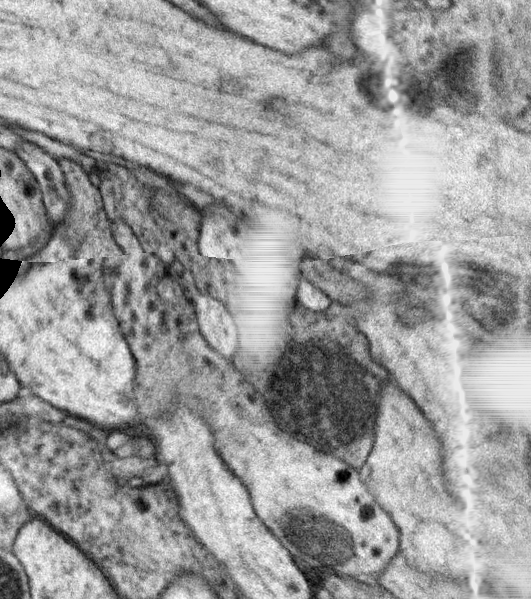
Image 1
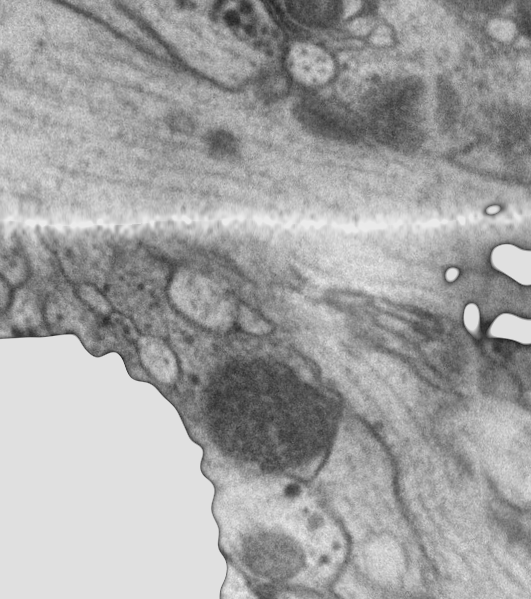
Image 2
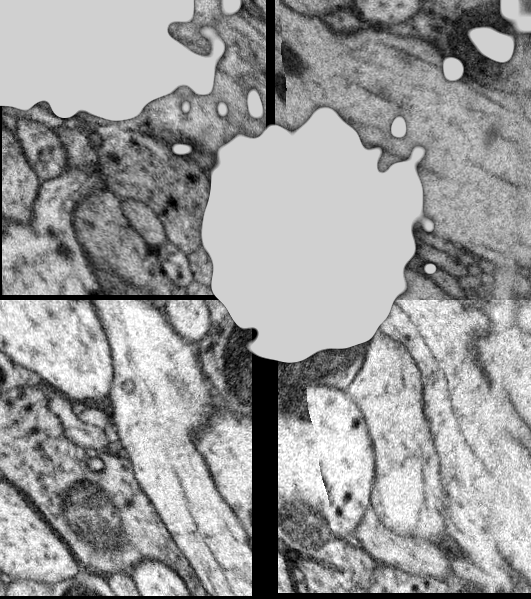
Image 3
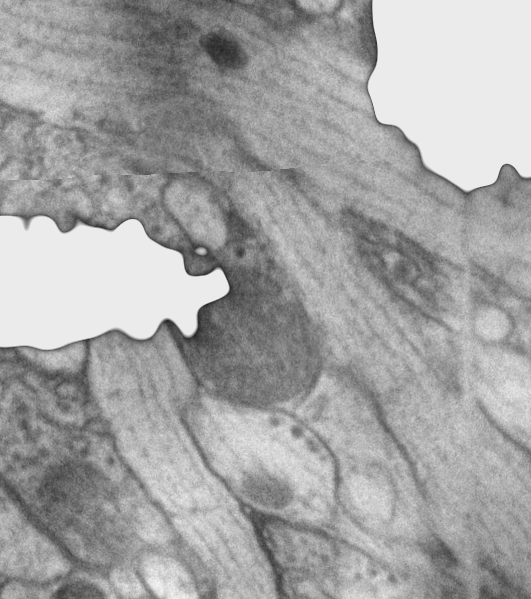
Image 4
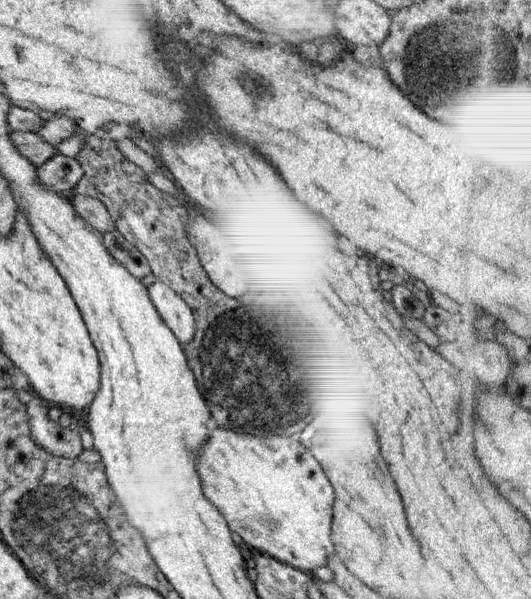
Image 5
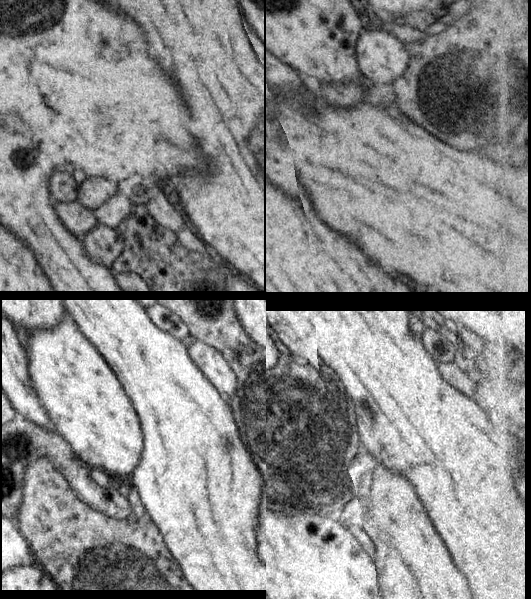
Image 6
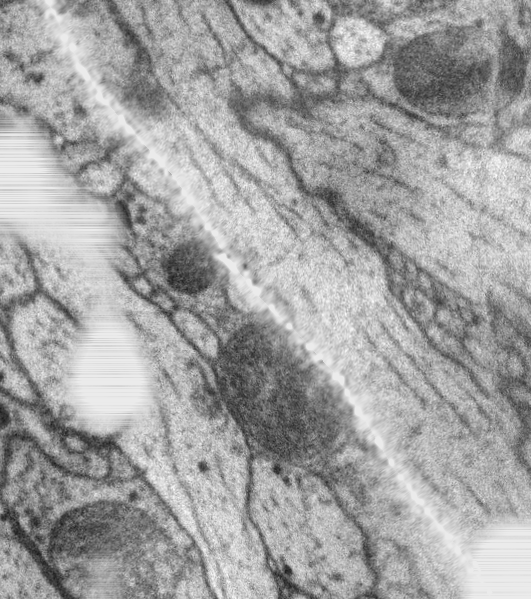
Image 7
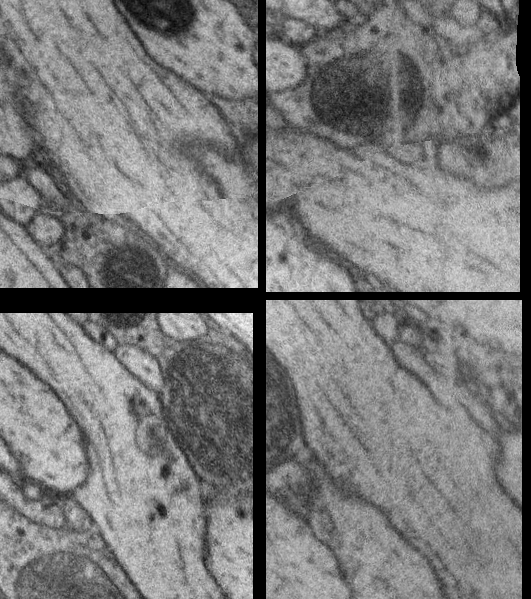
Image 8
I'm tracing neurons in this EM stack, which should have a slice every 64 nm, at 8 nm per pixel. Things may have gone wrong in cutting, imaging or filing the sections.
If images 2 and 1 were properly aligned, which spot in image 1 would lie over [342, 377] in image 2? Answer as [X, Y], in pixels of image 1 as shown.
[391, 350]

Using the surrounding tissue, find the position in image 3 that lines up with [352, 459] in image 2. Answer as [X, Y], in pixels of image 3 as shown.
[386, 370]

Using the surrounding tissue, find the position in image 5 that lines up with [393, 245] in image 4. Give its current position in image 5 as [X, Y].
[401, 283]

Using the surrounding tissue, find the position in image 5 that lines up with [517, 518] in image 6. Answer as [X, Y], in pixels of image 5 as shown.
[475, 484]

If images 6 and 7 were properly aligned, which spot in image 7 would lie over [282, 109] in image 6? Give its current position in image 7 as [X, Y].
[259, 90]

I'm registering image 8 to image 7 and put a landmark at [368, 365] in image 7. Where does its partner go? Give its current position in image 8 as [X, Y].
[339, 384]

